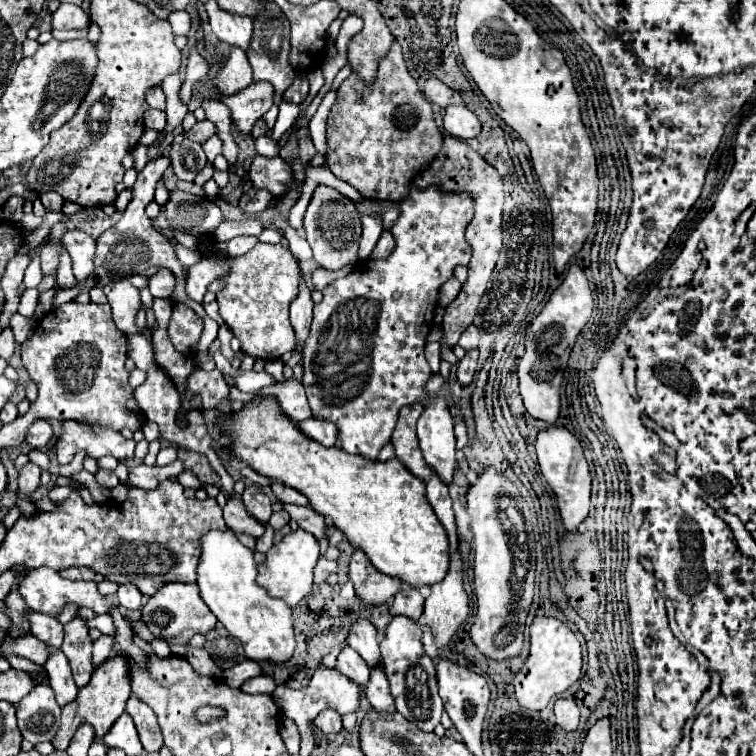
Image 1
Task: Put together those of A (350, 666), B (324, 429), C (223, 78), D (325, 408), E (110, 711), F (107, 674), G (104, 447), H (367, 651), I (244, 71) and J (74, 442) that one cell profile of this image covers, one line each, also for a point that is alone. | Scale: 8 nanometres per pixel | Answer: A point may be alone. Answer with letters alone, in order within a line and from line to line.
A
B
C I
D
E F
G J
H

